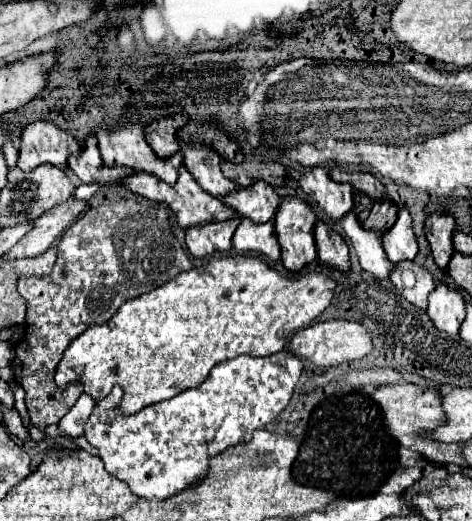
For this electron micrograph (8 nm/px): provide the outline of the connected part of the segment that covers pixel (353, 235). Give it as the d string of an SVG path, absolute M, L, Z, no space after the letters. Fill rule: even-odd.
M353 212L343 218L341 226L359 256L361 268L379 280L387 280L395 266L391 262L387 262L387 256L385 256L385 250L381 244L381 236L365 230Z

